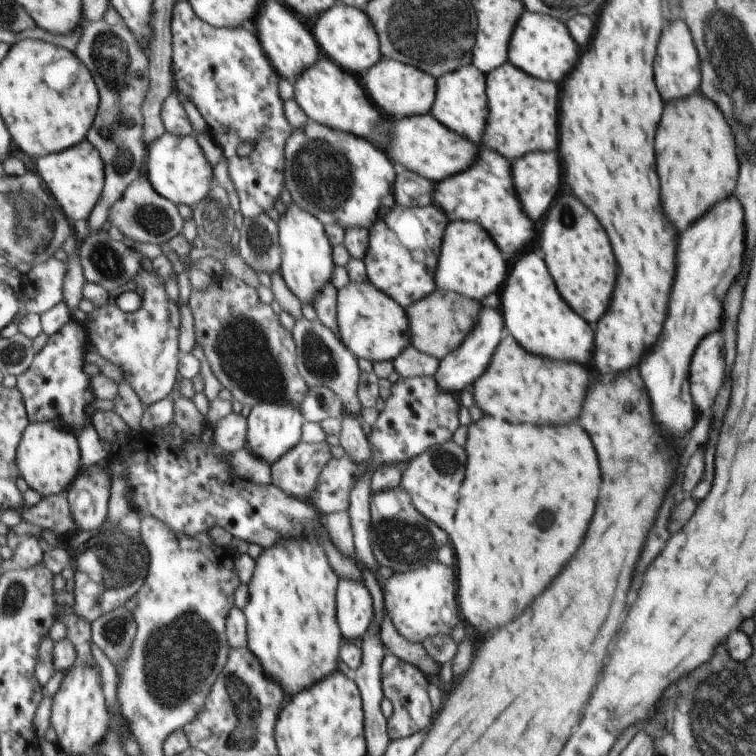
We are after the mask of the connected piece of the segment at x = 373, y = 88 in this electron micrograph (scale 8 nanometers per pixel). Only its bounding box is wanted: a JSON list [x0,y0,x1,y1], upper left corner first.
[359,57,436,118]

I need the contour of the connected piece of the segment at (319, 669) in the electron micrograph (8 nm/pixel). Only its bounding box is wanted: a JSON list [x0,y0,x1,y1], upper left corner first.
[242,535,343,696]

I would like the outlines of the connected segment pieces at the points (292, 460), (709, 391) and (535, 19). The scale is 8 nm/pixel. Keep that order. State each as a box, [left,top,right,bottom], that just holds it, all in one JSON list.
[[271,441,332,501],[690,332,724,412],[507,10,578,82]]

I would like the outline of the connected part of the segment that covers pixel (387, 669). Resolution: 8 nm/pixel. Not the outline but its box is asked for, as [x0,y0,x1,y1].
[380,652,435,740]

